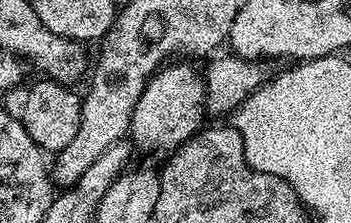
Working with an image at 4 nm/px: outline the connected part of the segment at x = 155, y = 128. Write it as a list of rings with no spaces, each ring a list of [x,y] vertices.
[[[170,62],[147,81],[143,97],[139,97],[139,105],[135,105],[135,113],[129,122],[129,135],[134,144],[162,147],[165,153],[172,153],[202,130],[204,119],[207,119],[203,106],[203,75],[189,63],[192,62]]]

